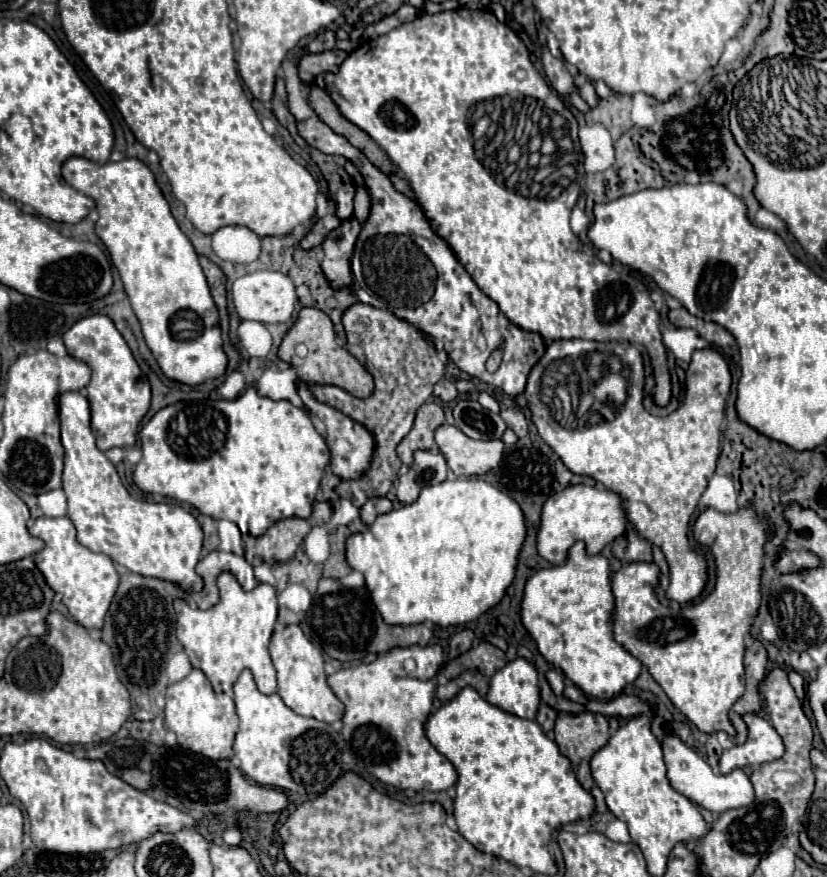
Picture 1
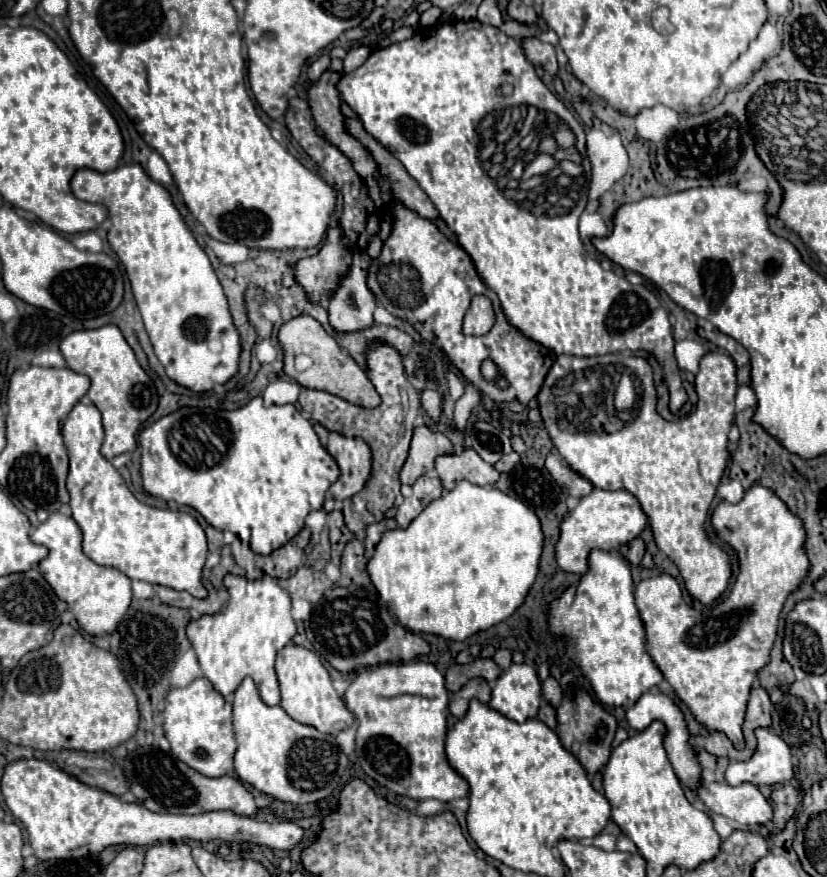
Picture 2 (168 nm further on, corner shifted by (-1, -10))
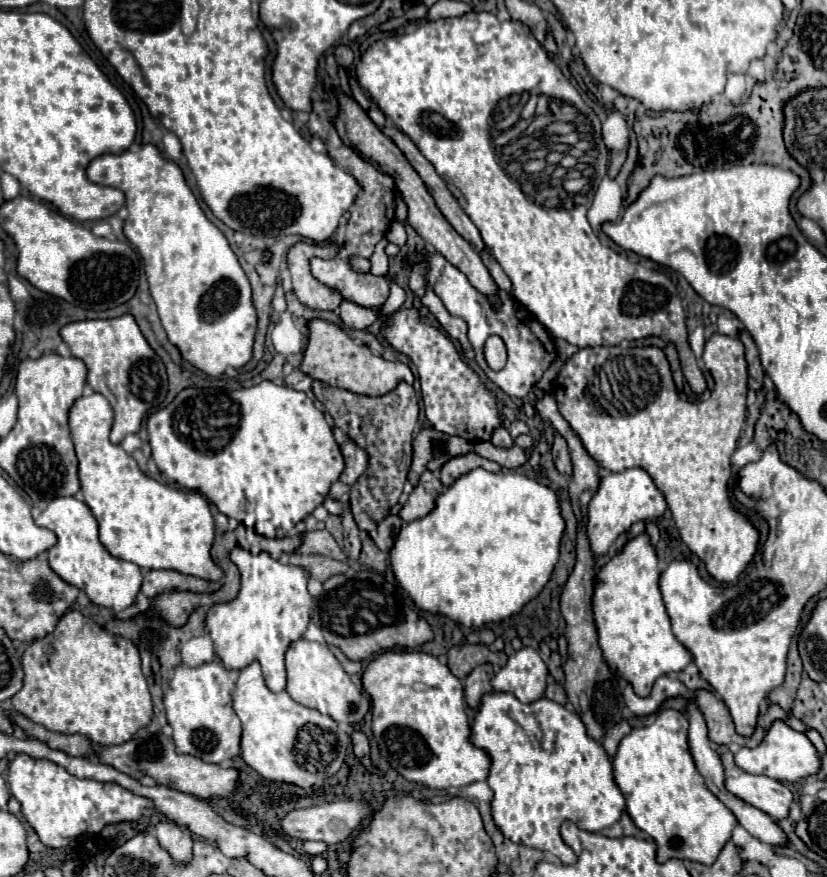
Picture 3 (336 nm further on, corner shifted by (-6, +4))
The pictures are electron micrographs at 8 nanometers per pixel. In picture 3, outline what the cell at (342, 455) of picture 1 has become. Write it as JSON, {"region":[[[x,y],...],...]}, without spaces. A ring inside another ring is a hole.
{"region":[[[348,440],[346,446],[342,446],[342,456],[344,456],[344,462],[346,462],[346,468],[344,468],[342,476],[340,476],[340,482],[352,486],[358,480],[358,476],[366,470],[368,456],[352,440]]]}

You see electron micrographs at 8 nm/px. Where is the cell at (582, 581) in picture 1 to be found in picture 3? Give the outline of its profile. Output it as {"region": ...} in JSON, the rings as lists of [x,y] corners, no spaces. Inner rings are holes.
{"region":[[[648,534],[632,538],[620,554],[600,568],[592,606],[598,642],[606,662],[634,686],[638,696],[648,696],[656,678],[678,674],[692,662],[692,654],[672,632],[672,622],[660,592],[658,554]]]}

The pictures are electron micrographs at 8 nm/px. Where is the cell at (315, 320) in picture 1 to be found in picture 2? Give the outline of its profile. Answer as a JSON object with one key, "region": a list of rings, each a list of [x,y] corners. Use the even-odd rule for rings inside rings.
{"region":[[[299,316],[299,318],[293,318],[291,322],[285,322],[281,328],[279,328],[279,344],[283,348],[283,370],[287,376],[291,376],[293,380],[297,380],[303,388],[313,388],[313,390],[325,390],[329,394],[335,394],[351,404],[357,404],[357,406],[363,406],[363,408],[375,408],[379,406],[381,398],[375,390],[375,386],[371,384],[369,376],[365,374],[365,370],[361,370],[351,356],[343,354],[339,344],[323,330],[323,326],[319,326],[319,322],[315,322],[315,318],[311,316]],[[297,354],[307,354],[313,358],[313,366],[305,372],[297,372],[295,370],[295,356]]]}

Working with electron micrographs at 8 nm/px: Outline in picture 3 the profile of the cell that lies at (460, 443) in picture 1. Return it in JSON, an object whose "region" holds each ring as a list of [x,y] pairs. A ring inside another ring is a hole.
{"region":[[[468,452],[468,454],[452,458],[450,462],[444,464],[444,468],[440,470],[440,482],[448,488],[448,486],[454,484],[456,478],[460,478],[462,474],[468,474],[474,468],[484,468],[488,472],[500,472],[502,470],[500,464],[496,464],[492,460],[486,460],[486,458],[478,456],[476,452]]]}

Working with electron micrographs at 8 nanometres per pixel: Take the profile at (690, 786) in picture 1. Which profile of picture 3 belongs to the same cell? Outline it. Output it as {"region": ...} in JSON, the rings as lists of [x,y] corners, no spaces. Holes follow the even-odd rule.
{"region":[[[740,772],[736,778],[726,778],[726,788],[742,798],[744,802],[760,808],[770,814],[774,820],[782,820],[790,814],[792,792],[782,782],[772,780],[768,776],[756,776],[748,772]]]}

